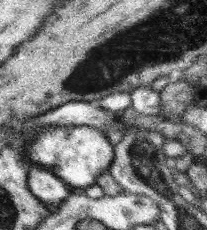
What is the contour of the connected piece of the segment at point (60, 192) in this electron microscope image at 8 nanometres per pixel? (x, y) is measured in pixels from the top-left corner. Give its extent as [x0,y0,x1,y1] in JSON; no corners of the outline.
[27,164,70,207]

